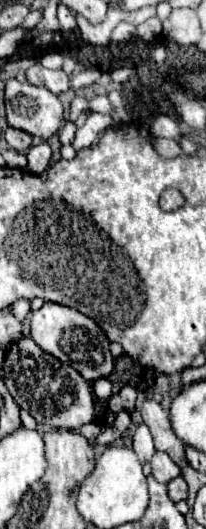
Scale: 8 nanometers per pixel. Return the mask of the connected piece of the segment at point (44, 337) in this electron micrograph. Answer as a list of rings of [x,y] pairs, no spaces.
[[[46,301],[38,311],[32,313],[30,337],[46,353],[58,357],[62,363],[70,363],[86,381],[96,381],[112,373],[114,357],[110,355],[110,341],[106,333],[90,317],[72,307]]]

